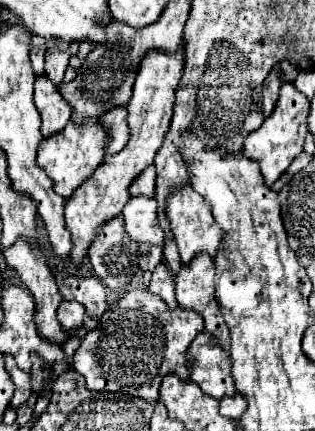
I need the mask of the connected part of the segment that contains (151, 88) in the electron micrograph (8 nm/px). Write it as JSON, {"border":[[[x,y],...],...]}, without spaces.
{"border":[[[179,47],[177,53],[149,53],[143,57],[137,73],[137,81],[133,85],[133,97],[127,103],[127,123],[131,129],[131,137],[127,145],[111,155],[103,165],[97,167],[97,171],[77,189],[67,205],[65,205],[65,225],[71,231],[73,249],[69,259],[79,267],[89,251],[89,241],[93,241],[93,233],[97,233],[99,225],[109,221],[109,217],[121,215],[123,207],[131,199],[129,185],[133,179],[153,163],[155,153],[159,151],[163,137],[169,129],[171,115],[173,115],[173,103],[175,103],[175,87],[181,79],[181,67],[183,67],[183,47]]]}

